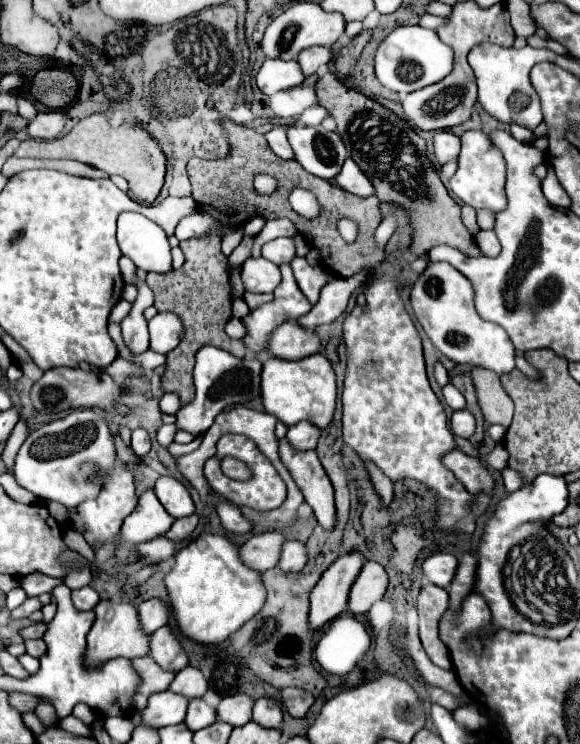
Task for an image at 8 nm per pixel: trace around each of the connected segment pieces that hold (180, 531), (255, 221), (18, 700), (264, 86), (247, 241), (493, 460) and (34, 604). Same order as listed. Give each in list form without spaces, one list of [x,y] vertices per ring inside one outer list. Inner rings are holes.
[[[191,514],[187,518],[175,520],[173,526],[171,526],[171,530],[167,532],[167,538],[173,538],[173,540],[185,540],[185,538],[189,538],[189,534],[195,530],[197,522],[199,522],[197,514]]]
[[[259,216],[251,218],[251,220],[248,220],[243,225],[243,237],[257,235],[262,230],[265,223],[266,221]]]
[[[8,692],[8,700],[11,702],[11,706],[17,708],[19,712],[35,710],[35,706],[37,706],[37,698],[35,698],[35,696],[29,696],[29,694],[15,694],[15,692]]]
[[[265,60],[261,70],[257,72],[257,88],[263,94],[275,94],[279,90],[295,88],[305,80],[297,60]]]
[[[243,238],[243,242],[231,252],[231,256],[227,258],[227,262],[229,262],[229,270],[233,268],[233,266],[239,266],[239,264],[243,264],[247,258],[249,258],[249,250],[251,250],[251,244],[253,244],[253,238]]]
[[[497,444],[493,450],[489,450],[489,452],[483,456],[483,462],[485,462],[487,468],[505,470],[505,466],[507,466],[507,450],[503,448],[503,444]]]
[[[27,598],[19,608],[15,608],[15,610],[11,612],[11,616],[13,616],[13,618],[27,618],[31,612],[41,610],[41,608],[43,608],[43,604],[39,602],[39,598]]]

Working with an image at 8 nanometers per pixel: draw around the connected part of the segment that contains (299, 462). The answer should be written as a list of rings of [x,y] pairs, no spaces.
[[[279,440],[279,456],[285,468],[291,472],[299,490],[305,496],[305,502],[313,508],[319,526],[325,532],[335,528],[335,498],[329,476],[325,474],[315,450],[295,452],[287,440]]]

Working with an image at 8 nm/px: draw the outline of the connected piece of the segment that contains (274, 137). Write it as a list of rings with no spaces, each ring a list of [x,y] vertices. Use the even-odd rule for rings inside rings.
[[[273,128],[269,134],[267,134],[267,142],[269,142],[269,148],[283,160],[287,158],[293,158],[293,152],[291,152],[291,146],[287,144],[287,138],[285,138],[285,132],[283,128]]]

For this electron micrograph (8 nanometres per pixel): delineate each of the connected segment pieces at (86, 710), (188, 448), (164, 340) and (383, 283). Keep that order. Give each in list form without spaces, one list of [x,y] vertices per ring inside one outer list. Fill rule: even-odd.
[[[79,703],[73,708],[72,715],[81,719],[87,725],[92,725],[95,720],[94,711],[83,703]]]
[[[198,436],[188,444],[178,444],[173,442],[173,444],[169,444],[169,446],[167,446],[167,450],[169,450],[169,454],[171,454],[173,458],[176,458],[196,450],[200,446],[201,441],[202,436]]]
[[[159,312],[149,320],[149,338],[151,350],[159,354],[169,354],[181,340],[183,324],[177,314]]]
[[[389,260],[389,262],[383,262],[381,268],[387,272],[387,276],[383,276],[383,274],[373,274],[373,276],[377,276],[377,280],[373,280],[373,284],[369,286],[369,290],[365,292],[367,306],[365,306],[365,308],[355,306],[355,310],[347,316],[347,320],[345,320],[345,324],[343,324],[343,338],[345,338],[345,344],[347,344],[347,356],[349,356],[349,362],[347,362],[347,378],[345,378],[343,398],[341,398],[341,402],[343,402],[343,442],[345,442],[347,446],[351,446],[351,448],[361,456],[361,460],[371,460],[371,462],[375,462],[391,480],[413,478],[413,480],[417,480],[417,482],[427,484],[427,486],[429,486],[431,490],[435,490],[437,496],[439,496],[439,512],[437,512],[435,524],[437,524],[439,528],[445,528],[445,530],[461,530],[461,532],[471,534],[471,532],[475,530],[475,518],[473,518],[471,510],[469,510],[469,504],[471,504],[471,500],[473,500],[473,494],[469,494],[469,492],[465,490],[465,486],[453,476],[453,472],[449,472],[449,470],[439,462],[439,458],[441,458],[447,450],[453,450],[453,448],[455,448],[455,442],[453,442],[451,430],[447,428],[447,418],[445,418],[443,406],[439,404],[439,400],[437,400],[437,396],[433,394],[433,390],[431,390],[431,386],[429,386],[429,380],[427,380],[425,360],[423,360],[423,350],[421,350],[421,338],[419,338],[419,334],[417,334],[417,330],[415,330],[411,318],[407,316],[407,312],[405,312],[405,308],[403,308],[403,302],[399,300],[399,292],[397,292],[397,284],[395,284],[397,266],[393,264],[393,260]]]

